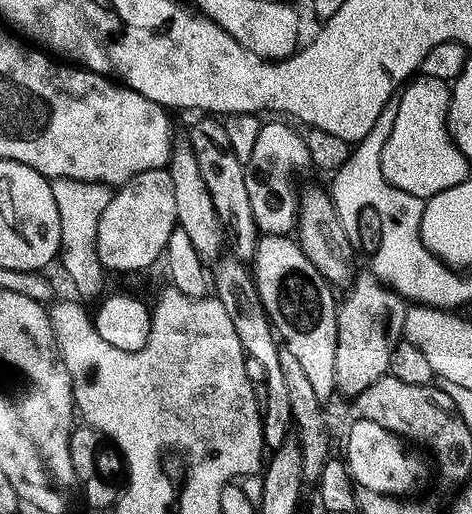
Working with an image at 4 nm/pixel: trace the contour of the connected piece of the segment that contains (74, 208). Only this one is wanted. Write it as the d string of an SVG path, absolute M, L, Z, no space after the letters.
M57 178L52 183L52 195L56 200L57 211L61 219L60 262L62 261L79 295L88 301L99 298L98 293L102 289L102 281L106 276L96 252L99 217L112 196L111 189L109 190L104 185L107 184L91 185L75 178Z

